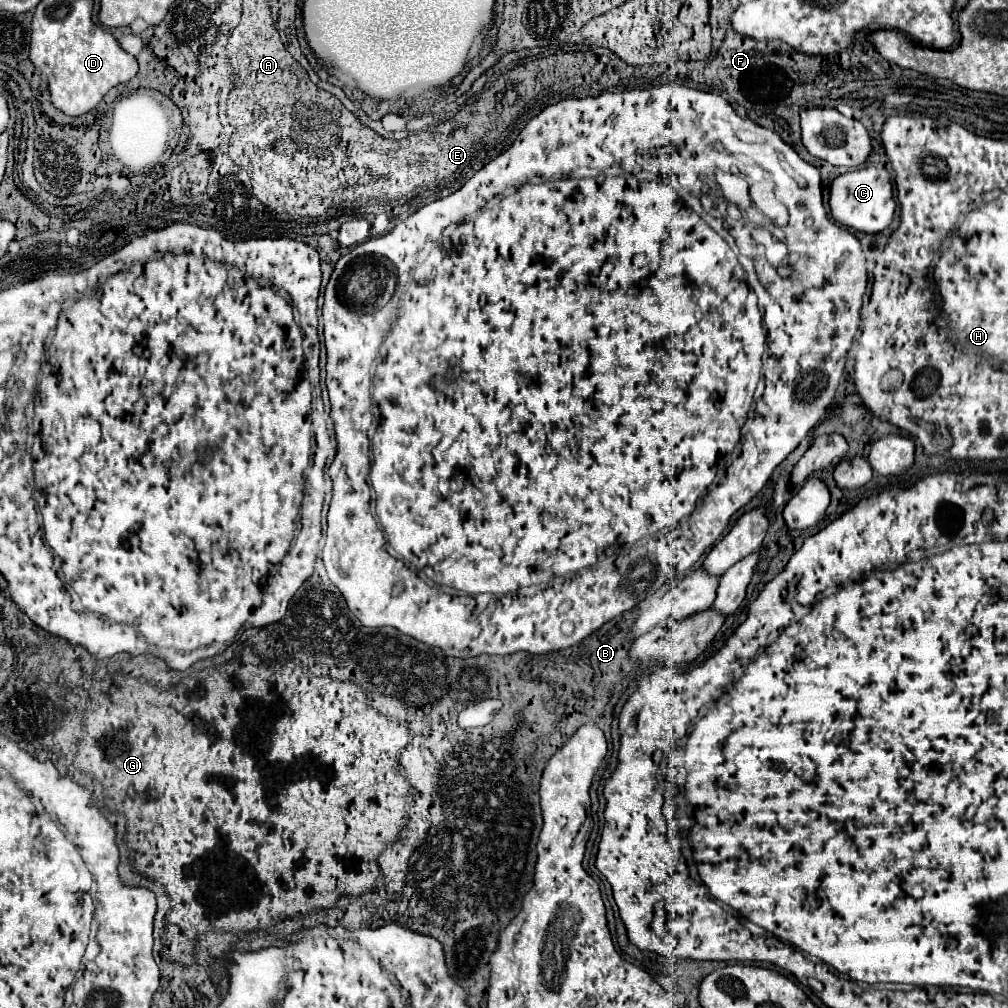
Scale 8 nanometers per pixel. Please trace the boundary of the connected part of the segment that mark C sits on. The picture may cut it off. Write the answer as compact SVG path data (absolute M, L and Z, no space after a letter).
M864 167L858 171L848 171L838 175L830 185L830 211L832 211L832 217L844 227L850 227L862 233L884 231L892 223L896 213L890 173L884 167Z

